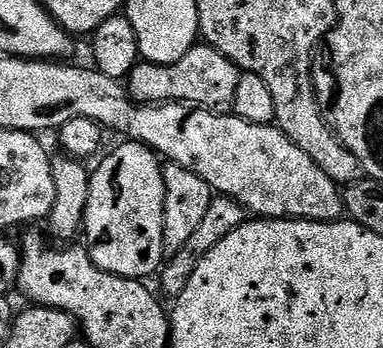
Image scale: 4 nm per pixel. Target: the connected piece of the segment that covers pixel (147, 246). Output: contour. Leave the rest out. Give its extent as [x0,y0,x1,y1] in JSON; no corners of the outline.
[83,141,167,279]

